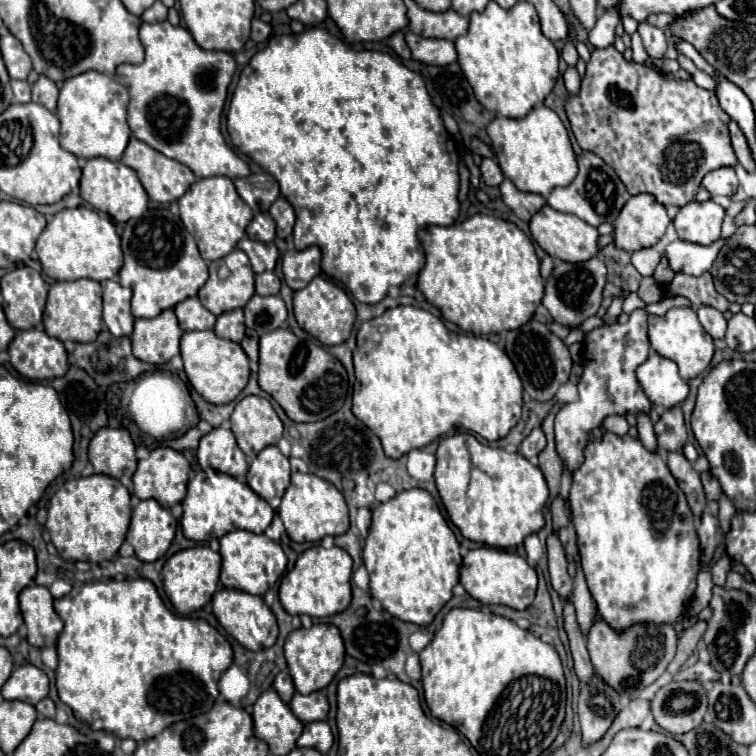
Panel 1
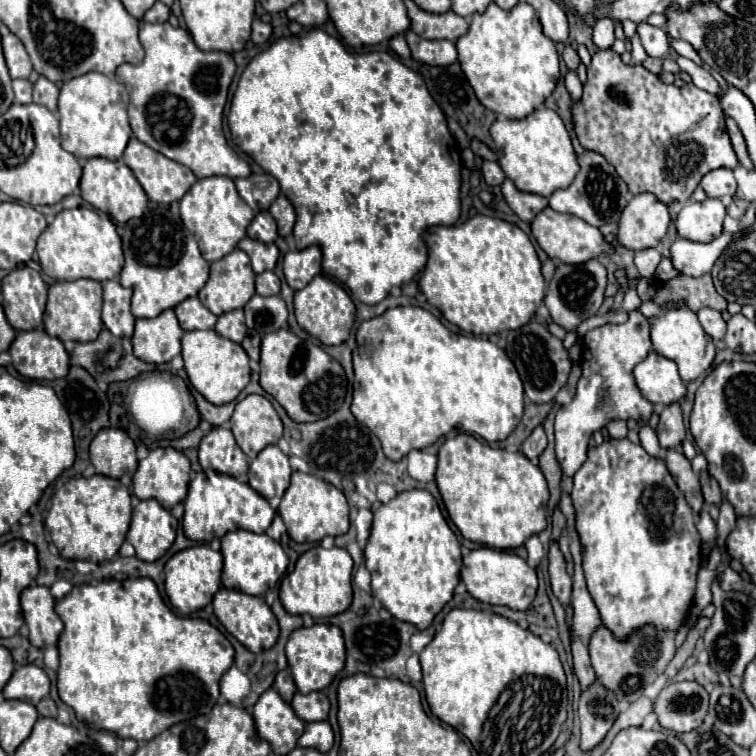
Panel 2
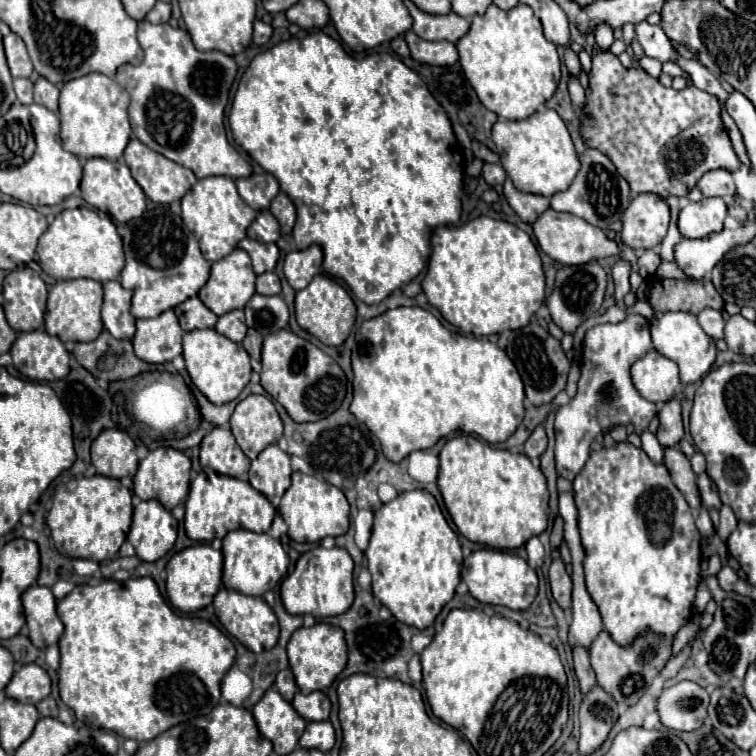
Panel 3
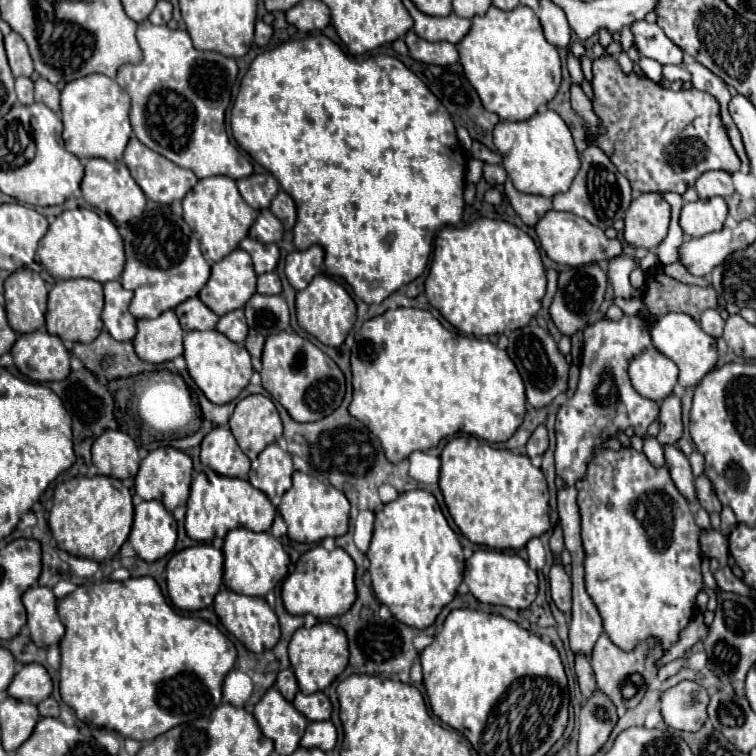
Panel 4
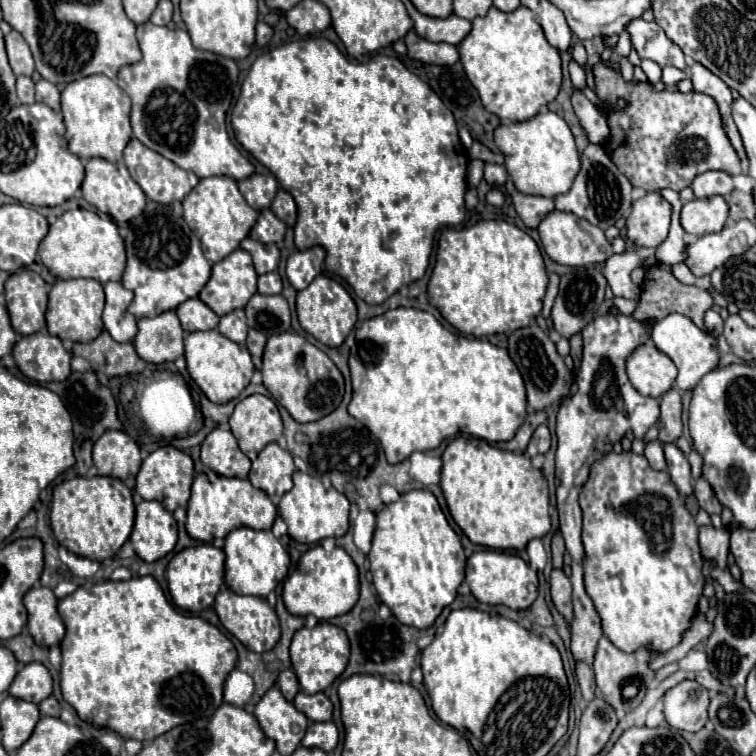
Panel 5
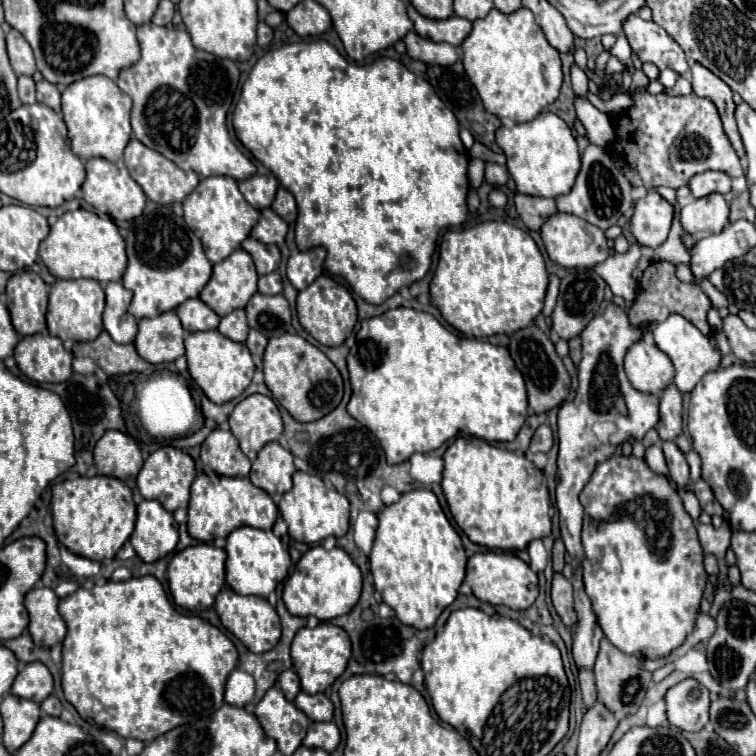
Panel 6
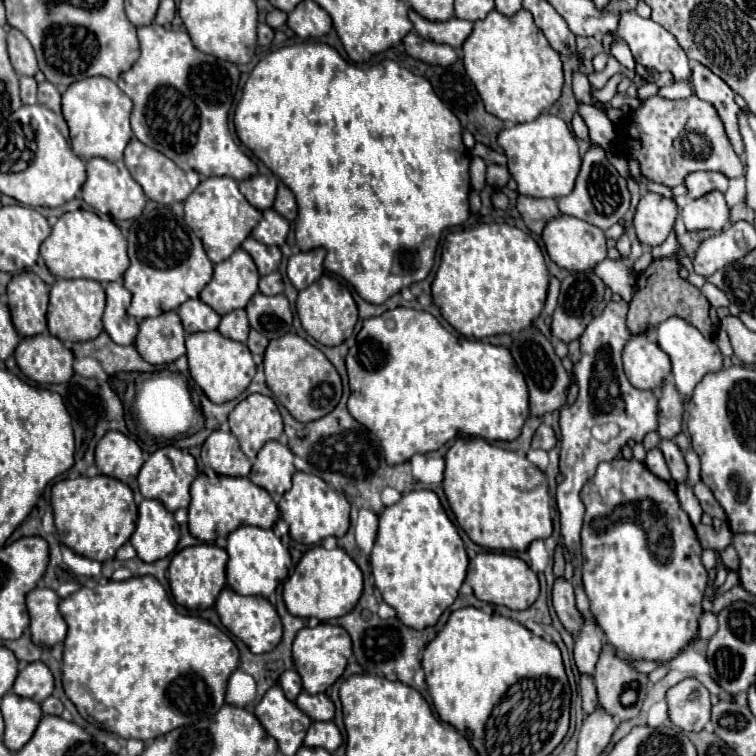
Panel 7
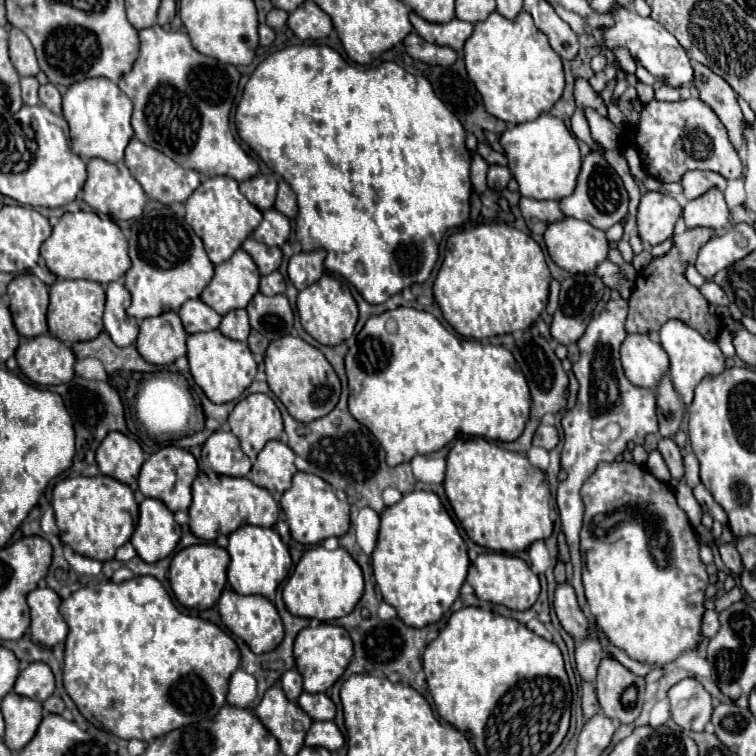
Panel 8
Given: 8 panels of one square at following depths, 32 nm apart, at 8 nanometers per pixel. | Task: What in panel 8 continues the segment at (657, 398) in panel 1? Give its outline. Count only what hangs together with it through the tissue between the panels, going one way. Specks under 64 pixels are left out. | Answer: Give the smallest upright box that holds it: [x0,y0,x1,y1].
[620,334,668,388]

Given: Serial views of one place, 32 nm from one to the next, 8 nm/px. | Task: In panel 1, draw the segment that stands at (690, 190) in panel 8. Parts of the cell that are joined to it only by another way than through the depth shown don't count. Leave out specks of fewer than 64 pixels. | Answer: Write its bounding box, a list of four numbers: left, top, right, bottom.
[702,168,738,198]

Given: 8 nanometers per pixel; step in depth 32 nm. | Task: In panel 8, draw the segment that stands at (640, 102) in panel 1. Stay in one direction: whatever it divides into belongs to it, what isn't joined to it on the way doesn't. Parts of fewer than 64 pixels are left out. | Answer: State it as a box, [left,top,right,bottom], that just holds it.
[624,98,742,182]

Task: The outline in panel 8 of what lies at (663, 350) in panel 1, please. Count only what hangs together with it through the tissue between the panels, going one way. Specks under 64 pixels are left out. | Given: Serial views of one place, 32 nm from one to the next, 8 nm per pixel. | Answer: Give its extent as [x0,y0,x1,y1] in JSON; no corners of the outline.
[660,320,726,406]

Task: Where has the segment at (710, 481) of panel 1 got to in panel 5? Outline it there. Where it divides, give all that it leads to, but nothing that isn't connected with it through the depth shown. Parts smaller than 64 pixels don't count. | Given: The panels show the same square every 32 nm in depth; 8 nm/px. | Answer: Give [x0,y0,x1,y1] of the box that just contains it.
[694,478,722,514]

